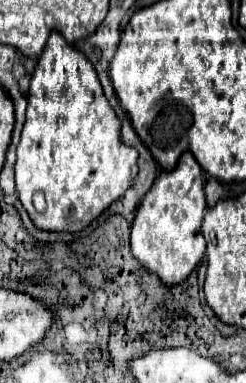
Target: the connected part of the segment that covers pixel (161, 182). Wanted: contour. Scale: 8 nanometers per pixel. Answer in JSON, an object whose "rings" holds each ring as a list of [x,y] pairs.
{"rings":[[[181,154],[173,170],[165,170],[157,176],[157,182],[149,188],[137,208],[137,216],[131,226],[131,252],[153,274],[167,284],[183,282],[193,268],[199,266],[205,254],[205,238],[201,234],[205,202],[205,174],[193,154]]]}

